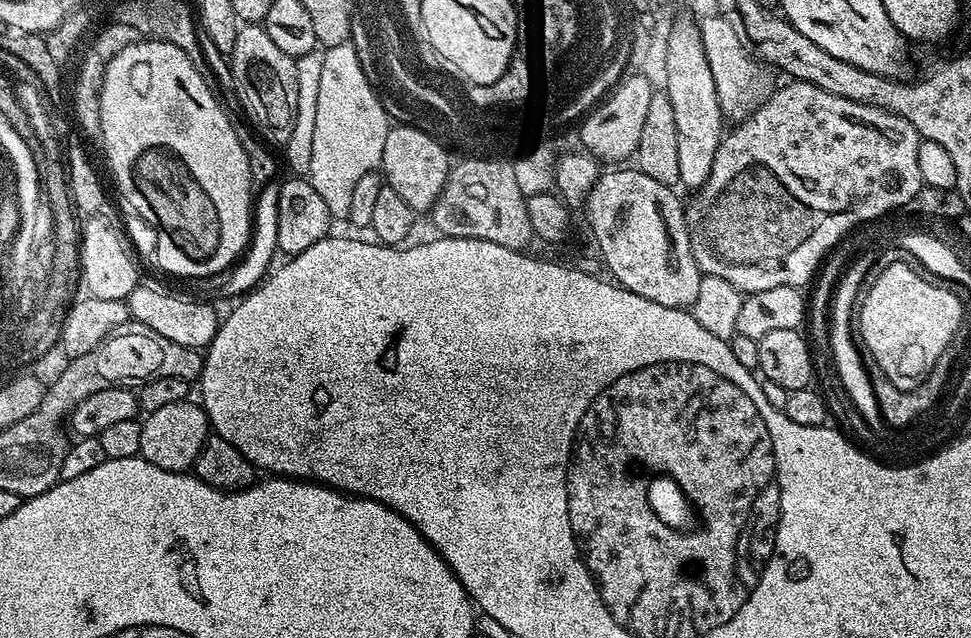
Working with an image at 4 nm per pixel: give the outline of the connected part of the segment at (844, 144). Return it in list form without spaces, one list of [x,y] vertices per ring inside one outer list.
[[[789,79],[775,89],[770,99],[762,104],[756,112],[747,119],[737,123],[733,130],[725,131],[723,140],[718,146],[718,154],[714,154],[714,166],[710,170],[710,178],[695,193],[692,201],[687,201],[684,218],[688,223],[690,246],[694,250],[694,262],[698,262],[701,273],[705,276],[713,275],[725,279],[734,286],[737,291],[747,294],[758,290],[770,290],[773,286],[794,286],[804,280],[816,265],[816,260],[824,252],[828,244],[832,244],[844,228],[848,228],[856,219],[864,219],[866,216],[884,218],[891,208],[904,208],[910,200],[925,187],[922,182],[922,174],[918,174],[918,146],[920,137],[906,133],[906,125],[901,116],[895,116],[884,108],[873,104],[863,104],[850,98],[844,98],[838,94],[830,94],[830,90],[822,90],[805,80]]]

